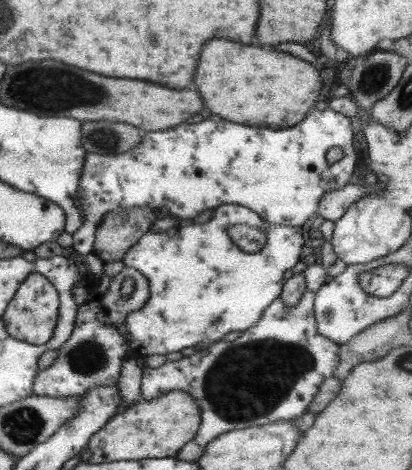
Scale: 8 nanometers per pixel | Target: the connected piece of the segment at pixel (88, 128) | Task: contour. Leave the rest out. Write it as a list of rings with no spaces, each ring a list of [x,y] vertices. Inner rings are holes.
[[[81,122],[82,146],[96,154],[120,154],[140,144],[145,132],[126,123]]]

